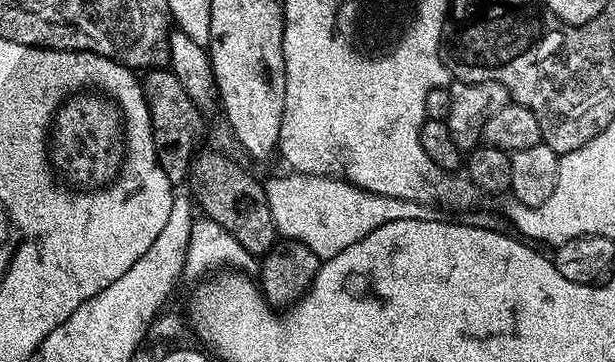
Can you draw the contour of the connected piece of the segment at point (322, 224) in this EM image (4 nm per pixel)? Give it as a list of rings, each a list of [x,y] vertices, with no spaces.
[[[286,173],[265,182],[273,224],[284,239],[305,244],[305,248],[309,248],[321,260],[345,252],[349,244],[357,244],[357,240],[369,236],[369,232],[381,228],[381,224],[393,224],[393,220],[441,218],[440,212],[431,210],[435,208],[426,203],[374,194],[339,176]]]

